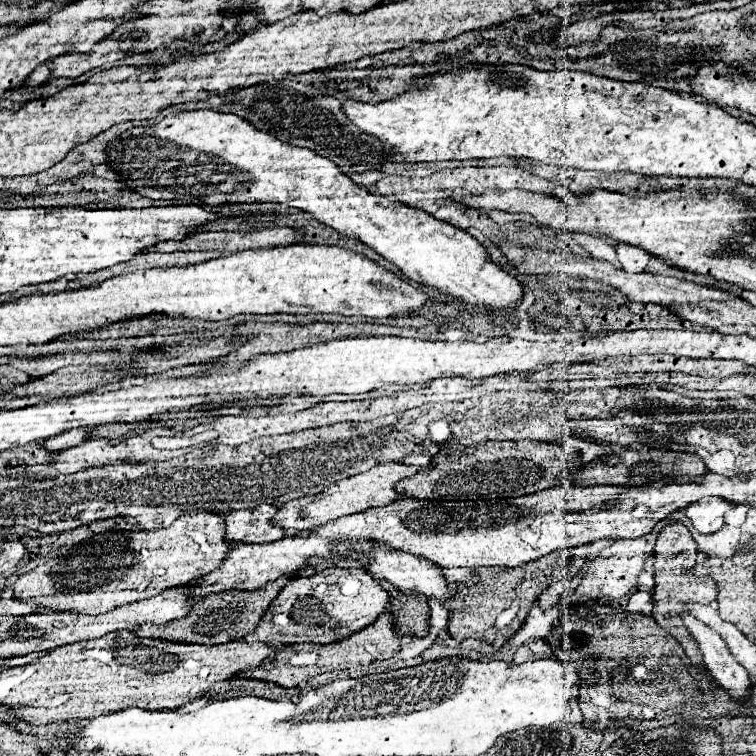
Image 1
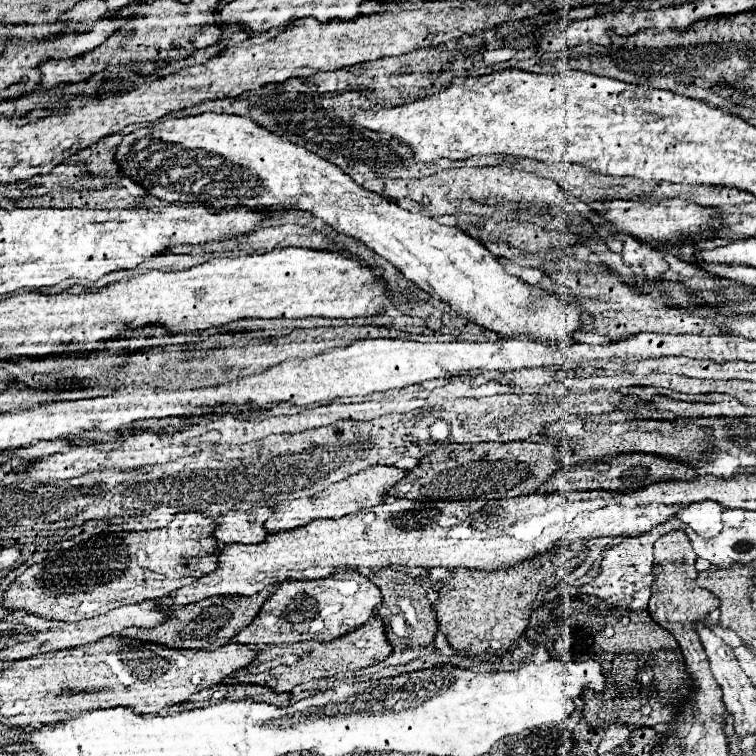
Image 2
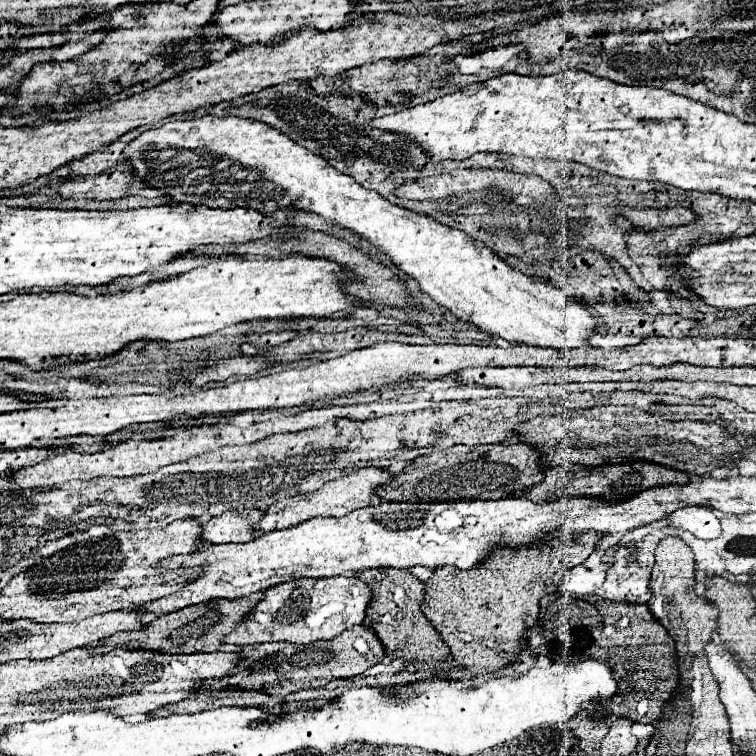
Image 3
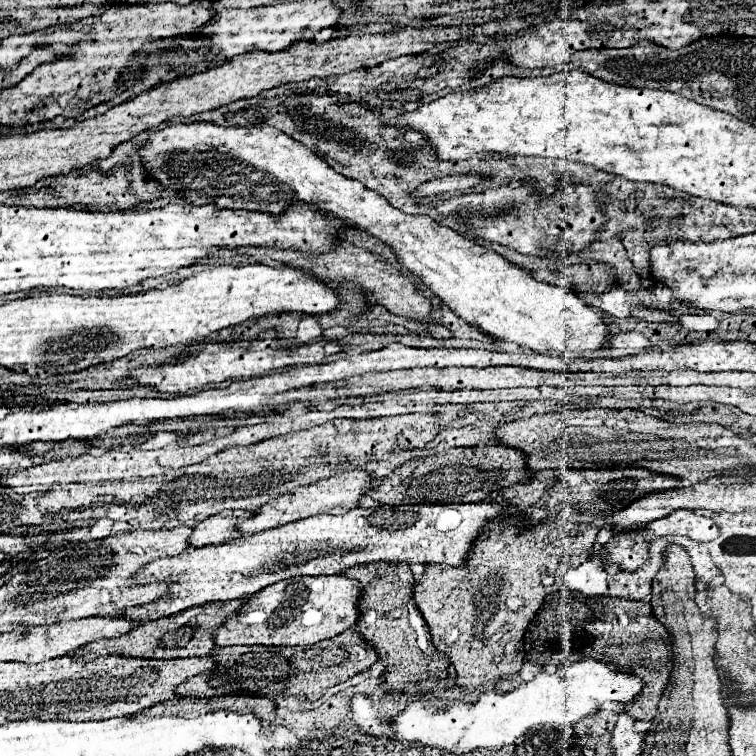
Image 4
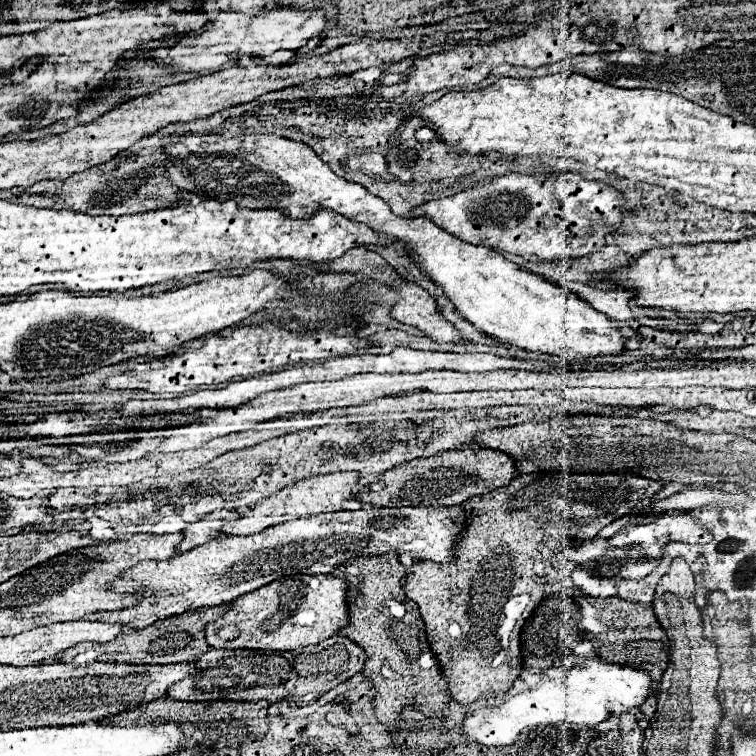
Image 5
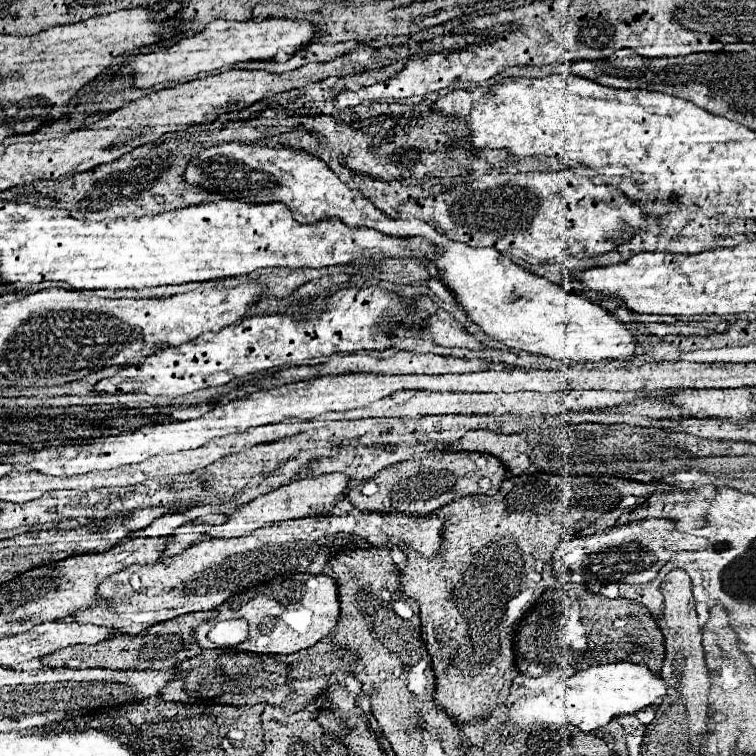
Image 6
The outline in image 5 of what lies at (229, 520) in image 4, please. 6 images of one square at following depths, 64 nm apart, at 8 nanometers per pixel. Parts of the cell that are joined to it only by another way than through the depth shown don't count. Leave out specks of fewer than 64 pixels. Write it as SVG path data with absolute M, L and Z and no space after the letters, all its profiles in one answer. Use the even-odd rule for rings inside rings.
M200 520L194 524L188 524L182 530L182 542L178 544L178 552L186 552L192 550L198 544L206 544L210 540L214 540L216 536L220 536L220 528L224 526L224 520Z

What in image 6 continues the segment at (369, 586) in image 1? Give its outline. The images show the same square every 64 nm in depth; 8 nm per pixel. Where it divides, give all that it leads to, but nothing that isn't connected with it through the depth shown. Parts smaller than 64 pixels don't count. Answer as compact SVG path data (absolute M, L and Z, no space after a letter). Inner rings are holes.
M290 574L290 576L276 576L268 584L242 590L230 600L222 602L216 610L218 616L212 624L220 620L244 618L250 624L250 638L236 646L238 650L256 652L256 654L294 654L298 650L310 648L320 642L340 618L338 606L338 584L330 576L324 574ZM202 622L202 624L194 630L194 638L196 638L198 646L202 646L202 648L216 648L216 646L206 638L208 630L210 630L210 622Z

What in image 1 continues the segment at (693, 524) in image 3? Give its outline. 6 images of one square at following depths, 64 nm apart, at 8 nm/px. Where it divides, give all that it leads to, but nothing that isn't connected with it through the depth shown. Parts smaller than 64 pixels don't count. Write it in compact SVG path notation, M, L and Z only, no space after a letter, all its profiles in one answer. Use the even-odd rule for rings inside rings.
M702 498L694 504L690 504L690 508L686 508L684 514L692 520L692 526L700 534L714 534L722 528L726 510L730 510L734 506L736 504L720 500L720 498Z

